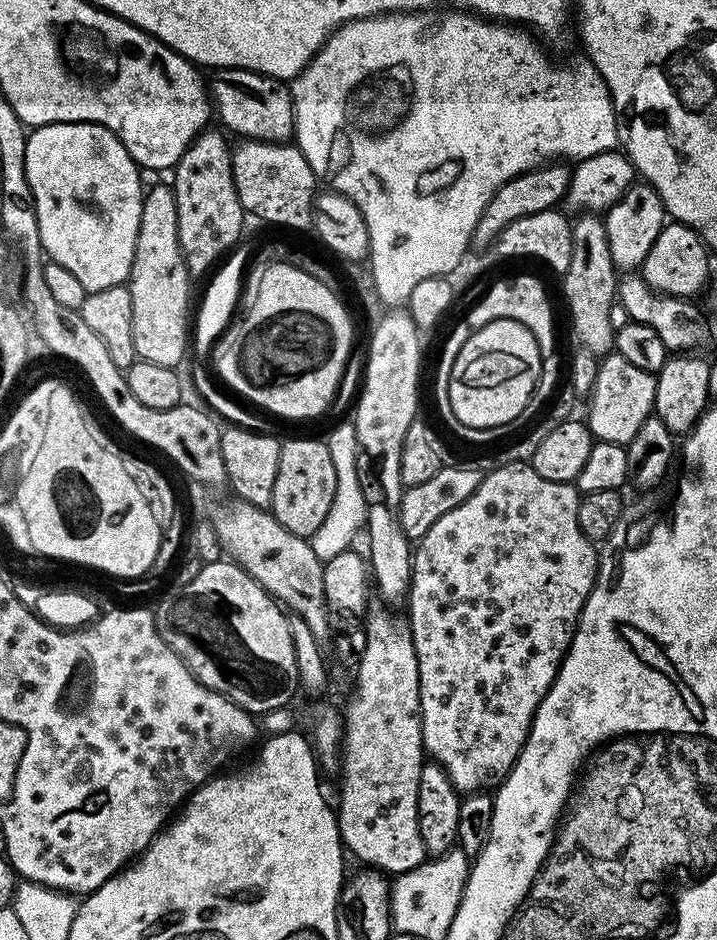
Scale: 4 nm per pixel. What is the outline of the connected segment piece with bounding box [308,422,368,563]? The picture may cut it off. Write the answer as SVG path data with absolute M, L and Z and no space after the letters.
M353 423L342 424L335 428L327 438L330 457L333 459L335 472L334 502L331 503L330 511L326 519L315 534L309 537L309 543L319 560L324 563L334 558L335 555L349 551L351 544L359 532L365 527L368 517L368 506L365 502L364 484L360 482L358 472L359 444L356 438L356 428Z

